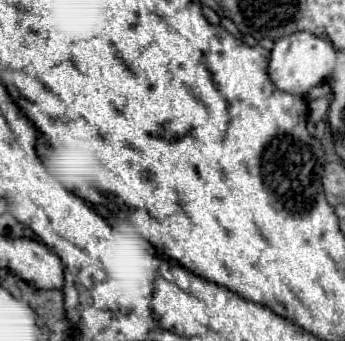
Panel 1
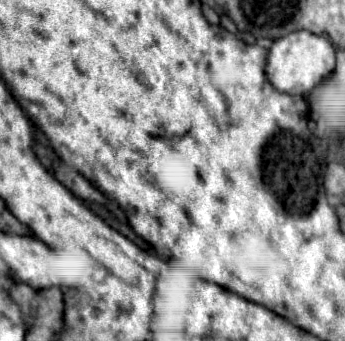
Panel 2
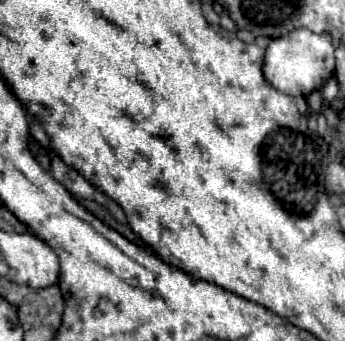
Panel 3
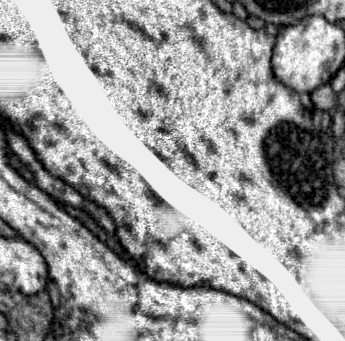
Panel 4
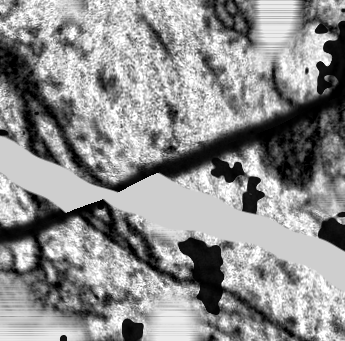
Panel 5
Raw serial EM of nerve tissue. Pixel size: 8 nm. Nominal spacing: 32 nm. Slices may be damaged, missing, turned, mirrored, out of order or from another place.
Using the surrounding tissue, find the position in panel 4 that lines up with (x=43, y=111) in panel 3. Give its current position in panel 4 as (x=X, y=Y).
(x=24, y=128)

